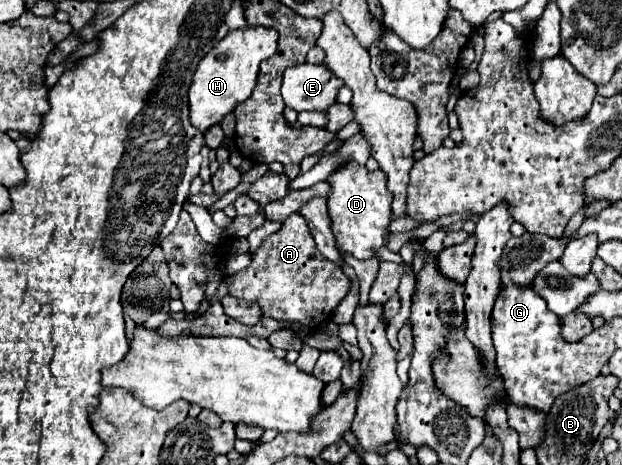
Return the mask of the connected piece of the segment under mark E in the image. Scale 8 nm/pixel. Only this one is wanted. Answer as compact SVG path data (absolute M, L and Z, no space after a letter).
M322 64L320 66L292 66L284 70L282 98L284 104L296 112L302 110L328 110L336 102L338 90L344 86L340 78L332 76Z

